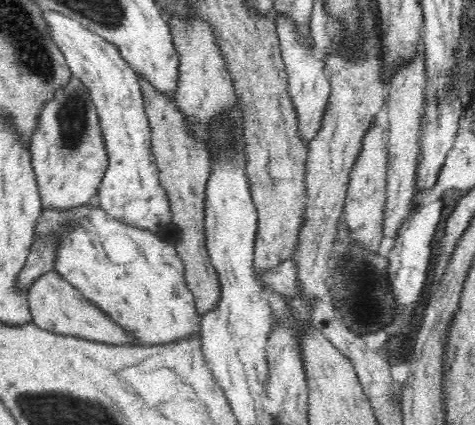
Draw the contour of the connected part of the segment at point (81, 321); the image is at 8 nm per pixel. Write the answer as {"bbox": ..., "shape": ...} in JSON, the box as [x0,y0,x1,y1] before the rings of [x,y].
{"bbox":[28,271,140,345],"shape":[[[57,271],[46,272],[31,283],[28,288],[30,313],[35,326],[53,333],[76,336],[108,345],[140,345],[120,326],[117,326],[108,314],[87,300],[71,283]]]}

